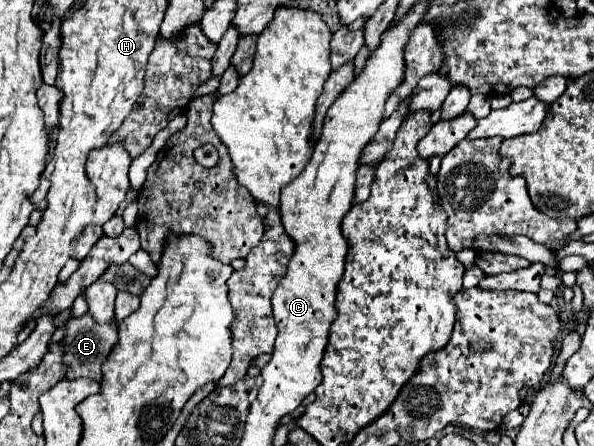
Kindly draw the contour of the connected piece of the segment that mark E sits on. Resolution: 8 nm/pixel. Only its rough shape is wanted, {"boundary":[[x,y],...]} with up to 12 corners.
{"boundary":[[90,314],[66,322],[66,378],[102,380],[118,326]]}

